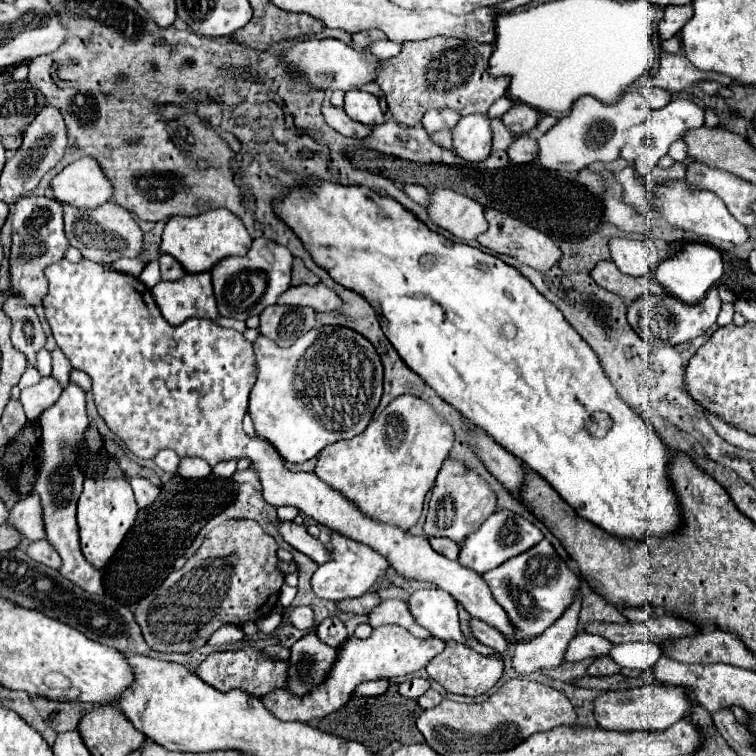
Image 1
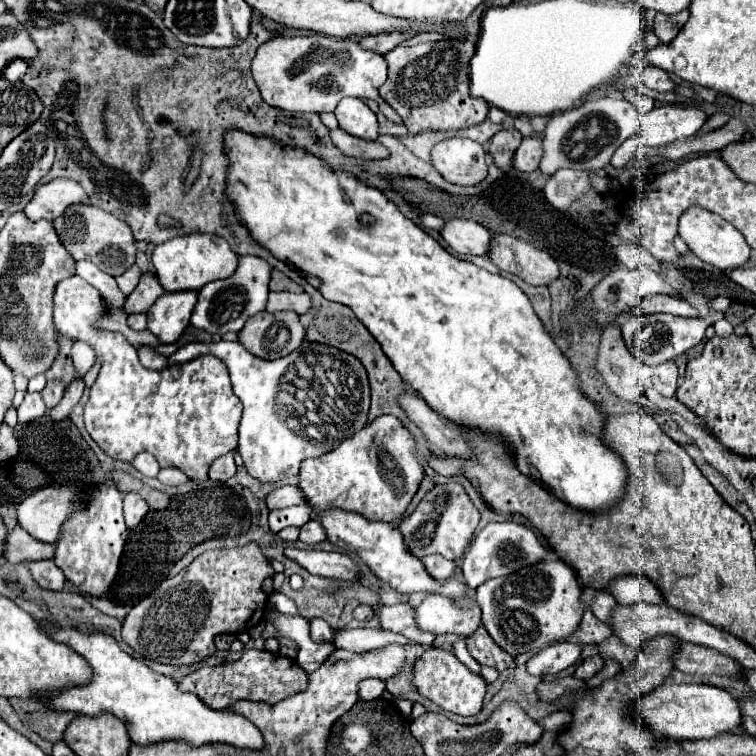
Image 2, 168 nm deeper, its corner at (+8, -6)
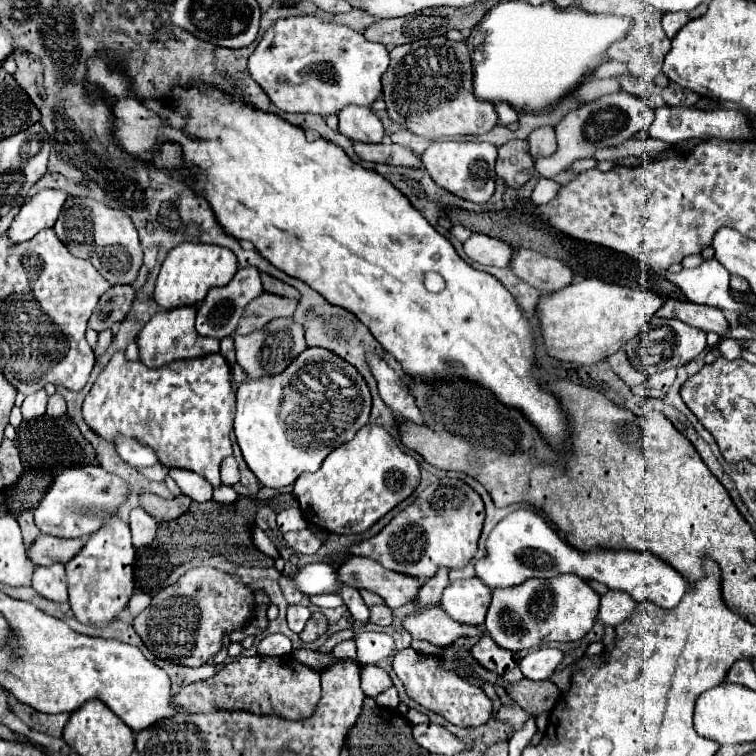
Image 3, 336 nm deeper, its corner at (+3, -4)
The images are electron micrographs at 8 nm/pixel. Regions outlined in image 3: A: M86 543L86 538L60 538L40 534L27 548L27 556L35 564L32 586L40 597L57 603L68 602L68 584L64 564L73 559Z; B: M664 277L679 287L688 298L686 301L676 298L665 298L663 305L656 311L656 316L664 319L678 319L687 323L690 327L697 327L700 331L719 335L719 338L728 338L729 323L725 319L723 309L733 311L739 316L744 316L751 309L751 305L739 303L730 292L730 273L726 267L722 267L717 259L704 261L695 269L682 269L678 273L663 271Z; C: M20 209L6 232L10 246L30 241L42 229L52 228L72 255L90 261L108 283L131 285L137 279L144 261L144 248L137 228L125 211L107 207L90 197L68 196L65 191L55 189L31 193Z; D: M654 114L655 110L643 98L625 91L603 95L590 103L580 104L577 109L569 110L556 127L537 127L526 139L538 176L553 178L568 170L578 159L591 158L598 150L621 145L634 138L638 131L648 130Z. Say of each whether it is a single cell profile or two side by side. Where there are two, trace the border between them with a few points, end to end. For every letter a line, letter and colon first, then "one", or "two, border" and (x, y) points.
A: two, border (63, 564), (53, 562), (48, 565), (36, 566)
B: two, border (687, 300), (709, 304), (722, 309)
C: two, border (68, 196), (64, 200), (60, 213), (52, 227)
D: two, border (554, 127), (556, 138), (555, 150), (551, 154), (540, 156), (535, 160)

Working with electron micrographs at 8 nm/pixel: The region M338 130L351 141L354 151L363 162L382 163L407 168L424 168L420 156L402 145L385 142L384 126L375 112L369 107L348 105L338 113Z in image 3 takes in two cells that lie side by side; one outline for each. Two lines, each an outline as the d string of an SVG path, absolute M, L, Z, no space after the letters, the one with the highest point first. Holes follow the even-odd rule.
M348 105L338 113L338 130L351 141L379 144L385 141L384 126L369 107Z
M383 141L379 144L354 142L354 151L363 162L382 163L407 168L424 168L420 156L402 145Z

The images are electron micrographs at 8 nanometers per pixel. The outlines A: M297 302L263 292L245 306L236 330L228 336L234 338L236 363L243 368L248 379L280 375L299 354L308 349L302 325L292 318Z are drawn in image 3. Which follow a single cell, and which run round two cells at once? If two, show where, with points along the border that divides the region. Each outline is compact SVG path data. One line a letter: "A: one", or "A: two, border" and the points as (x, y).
A: two, border (291, 318), (277, 317), (263, 328), (238, 335), (234, 338)

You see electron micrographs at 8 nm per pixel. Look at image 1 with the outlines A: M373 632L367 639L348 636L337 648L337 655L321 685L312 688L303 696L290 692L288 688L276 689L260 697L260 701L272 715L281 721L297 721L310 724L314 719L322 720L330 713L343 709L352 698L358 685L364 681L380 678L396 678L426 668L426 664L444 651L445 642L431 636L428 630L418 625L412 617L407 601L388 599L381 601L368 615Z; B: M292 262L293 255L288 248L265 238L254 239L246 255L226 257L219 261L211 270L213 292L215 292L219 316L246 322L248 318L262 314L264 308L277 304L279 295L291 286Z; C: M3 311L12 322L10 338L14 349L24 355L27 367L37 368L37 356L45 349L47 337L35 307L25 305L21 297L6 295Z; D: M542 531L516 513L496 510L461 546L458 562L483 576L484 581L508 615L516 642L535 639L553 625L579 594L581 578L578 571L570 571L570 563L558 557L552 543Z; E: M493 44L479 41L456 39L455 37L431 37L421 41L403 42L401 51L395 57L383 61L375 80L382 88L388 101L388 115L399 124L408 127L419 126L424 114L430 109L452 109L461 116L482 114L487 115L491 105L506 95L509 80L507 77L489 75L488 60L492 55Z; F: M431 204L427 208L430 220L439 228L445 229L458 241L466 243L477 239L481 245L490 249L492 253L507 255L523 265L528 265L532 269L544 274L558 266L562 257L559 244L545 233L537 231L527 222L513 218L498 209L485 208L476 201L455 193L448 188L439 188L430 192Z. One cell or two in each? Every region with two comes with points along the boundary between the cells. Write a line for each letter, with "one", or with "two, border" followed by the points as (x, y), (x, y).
A: two, border (373, 628), (393, 623), (403, 626), (415, 636), (430, 636)
B: one
C: one
D: two, border (545, 538), (542, 538), (526, 551), (487, 570), (482, 575)
E: one
F: two, border (485, 208), (484, 217), (487, 222), (487, 229), (477, 238)

